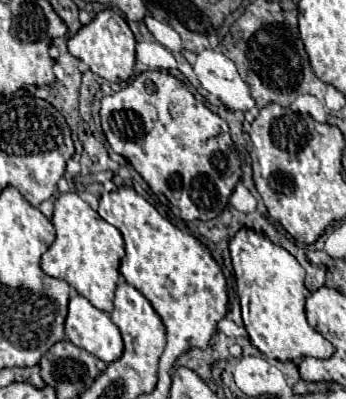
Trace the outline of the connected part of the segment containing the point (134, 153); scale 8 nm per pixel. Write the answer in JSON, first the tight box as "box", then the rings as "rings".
{"box":[101,70,241,222],"rings":[[[147,70],[141,72],[127,88],[111,96],[103,96],[101,126],[111,148],[131,162],[155,194],[165,194],[175,216],[185,222],[217,218],[241,178],[241,162],[233,148],[227,122],[213,114],[203,102],[195,100],[195,96],[171,74]]]}

